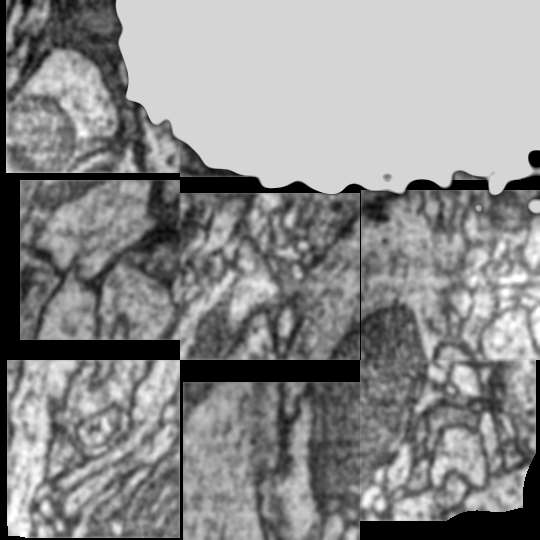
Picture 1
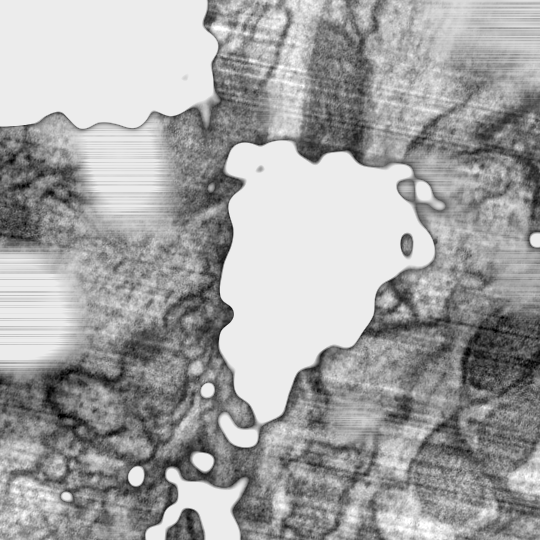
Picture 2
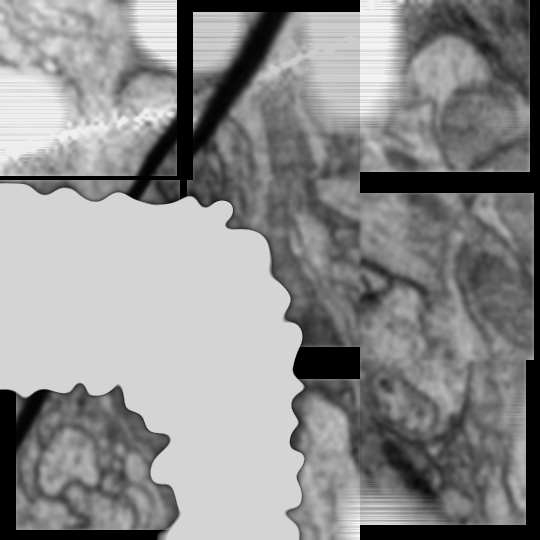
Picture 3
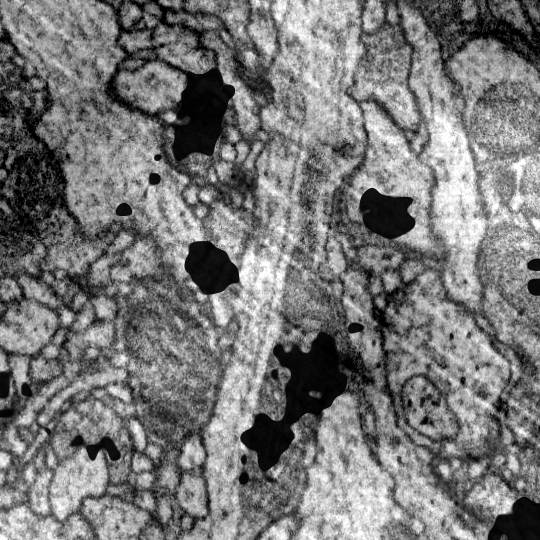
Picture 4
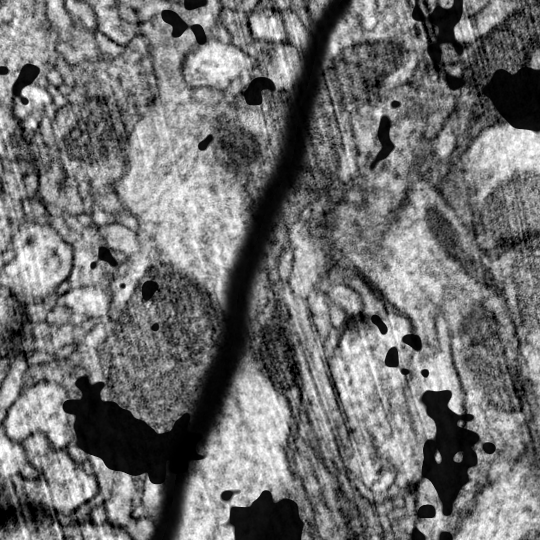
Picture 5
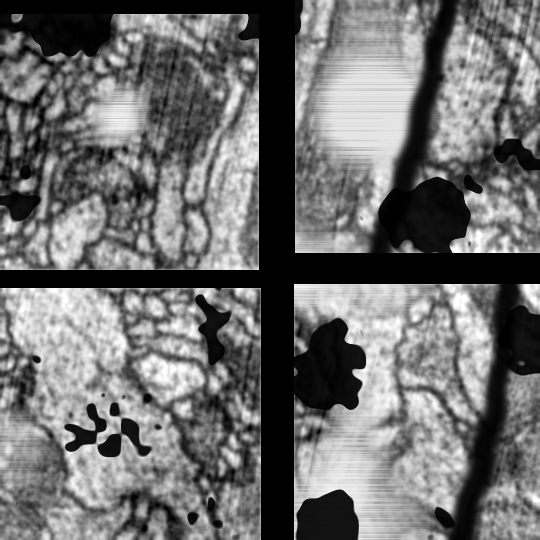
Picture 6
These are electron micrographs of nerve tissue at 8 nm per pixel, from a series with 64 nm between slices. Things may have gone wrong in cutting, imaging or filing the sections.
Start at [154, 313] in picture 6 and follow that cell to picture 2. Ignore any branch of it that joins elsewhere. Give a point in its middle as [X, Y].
[74, 479]

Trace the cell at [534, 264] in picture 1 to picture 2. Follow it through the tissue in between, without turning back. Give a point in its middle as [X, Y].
[36, 187]

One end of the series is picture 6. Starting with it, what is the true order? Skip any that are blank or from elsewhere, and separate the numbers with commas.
6, 4, 2, 3, 5, 1

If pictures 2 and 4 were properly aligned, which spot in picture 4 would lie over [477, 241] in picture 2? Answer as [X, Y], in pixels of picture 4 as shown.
[456, 363]

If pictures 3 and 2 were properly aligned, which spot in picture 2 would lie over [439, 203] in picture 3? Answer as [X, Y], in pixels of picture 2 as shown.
[428, 408]

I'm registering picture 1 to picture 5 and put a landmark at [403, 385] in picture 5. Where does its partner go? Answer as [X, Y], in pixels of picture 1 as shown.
[101, 319]

